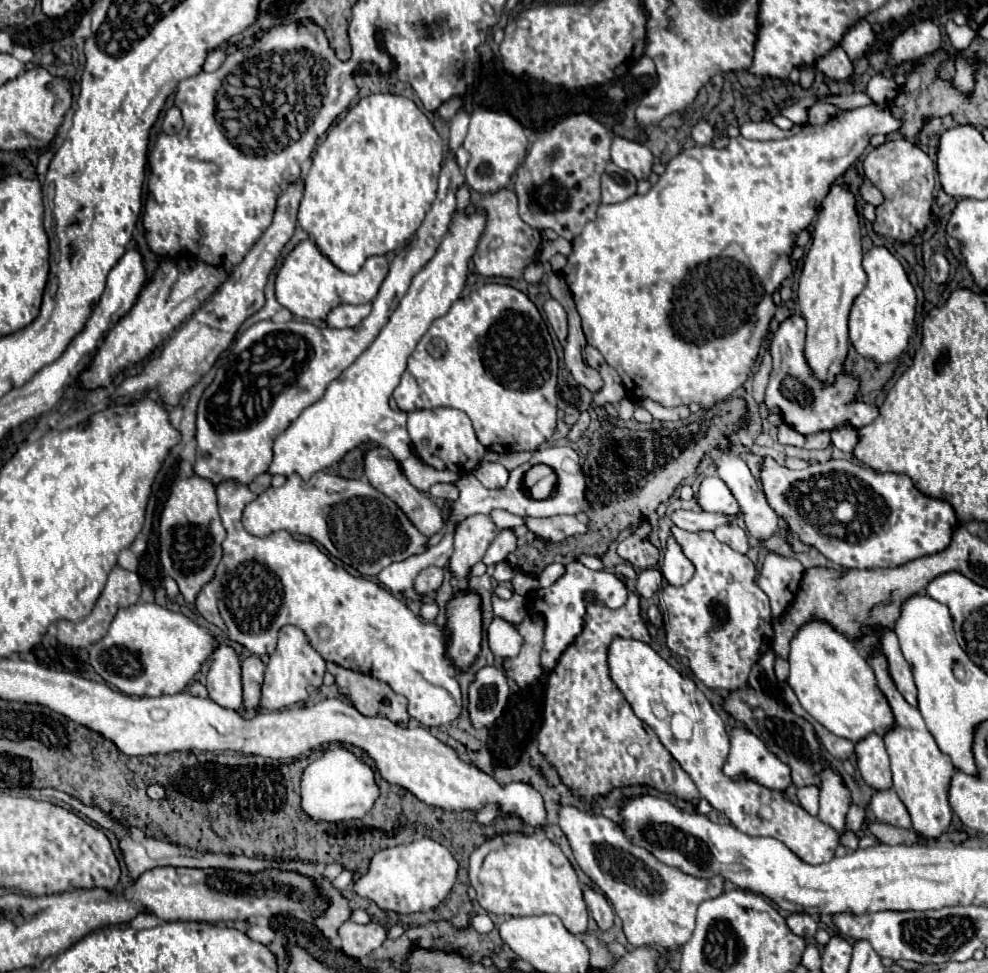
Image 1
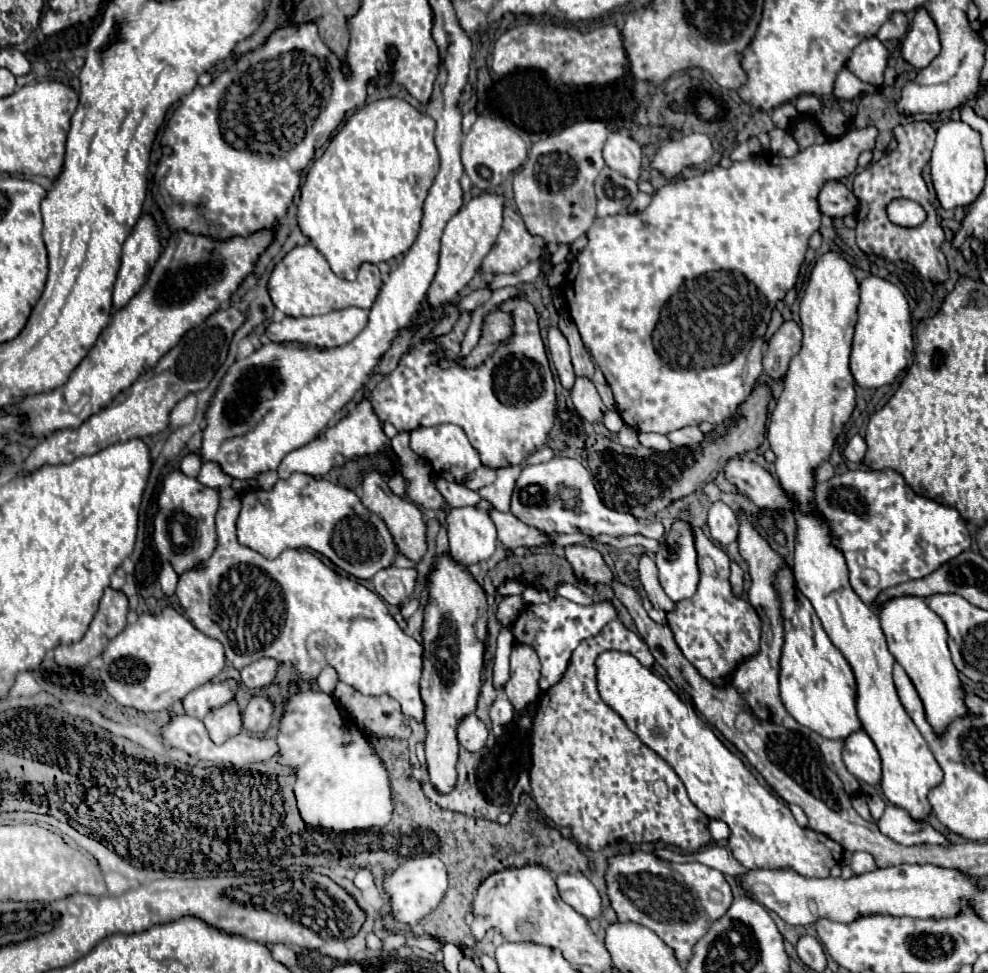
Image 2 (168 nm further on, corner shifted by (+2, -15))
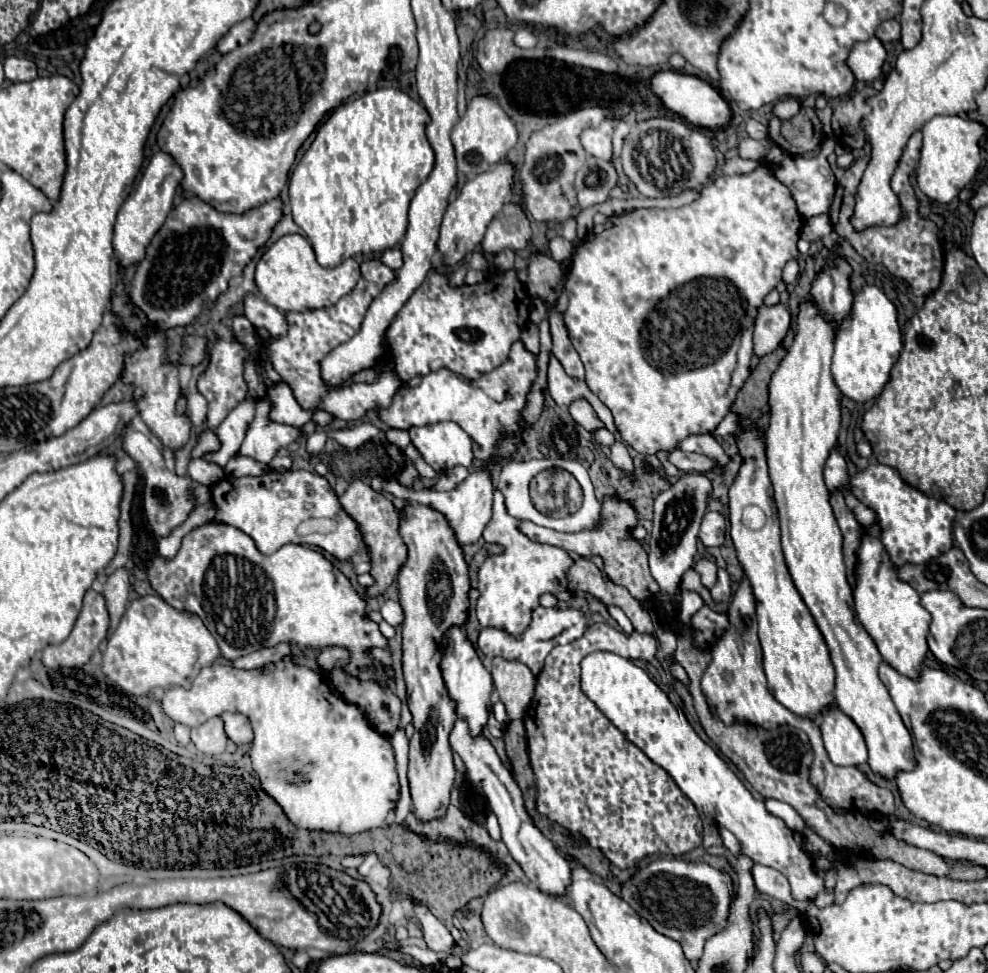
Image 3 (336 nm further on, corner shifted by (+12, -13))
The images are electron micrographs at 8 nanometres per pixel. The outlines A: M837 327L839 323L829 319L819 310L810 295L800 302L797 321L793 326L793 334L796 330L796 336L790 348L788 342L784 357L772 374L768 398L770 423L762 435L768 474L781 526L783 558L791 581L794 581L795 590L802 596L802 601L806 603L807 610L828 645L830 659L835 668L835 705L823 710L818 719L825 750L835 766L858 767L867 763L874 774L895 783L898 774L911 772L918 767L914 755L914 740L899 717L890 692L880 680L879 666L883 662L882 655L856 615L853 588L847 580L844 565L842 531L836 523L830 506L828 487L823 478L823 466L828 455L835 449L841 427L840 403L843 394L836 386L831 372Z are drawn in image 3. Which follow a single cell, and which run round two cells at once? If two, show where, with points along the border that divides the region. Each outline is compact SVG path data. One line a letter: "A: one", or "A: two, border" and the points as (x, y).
A: two, border (835, 705), (852, 720), (863, 735), (867, 749), (867, 763)

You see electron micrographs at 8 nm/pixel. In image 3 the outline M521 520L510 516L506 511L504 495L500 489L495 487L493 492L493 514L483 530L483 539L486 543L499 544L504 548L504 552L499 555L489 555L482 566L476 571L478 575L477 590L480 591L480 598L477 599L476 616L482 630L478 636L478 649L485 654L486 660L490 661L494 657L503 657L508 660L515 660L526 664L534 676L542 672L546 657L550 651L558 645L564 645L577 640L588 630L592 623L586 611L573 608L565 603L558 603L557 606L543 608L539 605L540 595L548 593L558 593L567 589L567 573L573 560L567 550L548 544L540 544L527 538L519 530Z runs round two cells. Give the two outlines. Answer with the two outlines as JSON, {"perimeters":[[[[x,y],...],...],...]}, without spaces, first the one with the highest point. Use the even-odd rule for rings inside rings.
{"perimeters":[[[[495,487],[493,492],[493,514],[492,519],[488,521],[483,530],[483,539],[486,543],[499,544],[504,548],[504,552],[499,555],[489,555],[482,566],[476,571],[478,575],[475,577],[478,580],[477,590],[480,591],[480,598],[477,599],[476,616],[479,624],[482,627],[502,628],[513,636],[519,636],[521,632],[526,630],[527,626],[532,621],[531,612],[539,605],[540,595],[548,593],[558,593],[567,589],[567,573],[573,560],[567,550],[557,546],[549,546],[548,544],[540,544],[527,538],[519,530],[521,520],[510,516],[506,511],[504,495],[500,489]]],[[[558,603],[557,606],[543,608],[538,605],[531,612],[532,621],[524,632],[519,636],[513,636],[502,628],[482,627],[478,636],[478,649],[485,654],[486,660],[494,657],[503,657],[508,660],[515,660],[526,664],[534,676],[542,672],[546,657],[550,651],[558,645],[564,645],[577,640],[588,630],[592,623],[586,611],[573,608],[565,603]]]]}

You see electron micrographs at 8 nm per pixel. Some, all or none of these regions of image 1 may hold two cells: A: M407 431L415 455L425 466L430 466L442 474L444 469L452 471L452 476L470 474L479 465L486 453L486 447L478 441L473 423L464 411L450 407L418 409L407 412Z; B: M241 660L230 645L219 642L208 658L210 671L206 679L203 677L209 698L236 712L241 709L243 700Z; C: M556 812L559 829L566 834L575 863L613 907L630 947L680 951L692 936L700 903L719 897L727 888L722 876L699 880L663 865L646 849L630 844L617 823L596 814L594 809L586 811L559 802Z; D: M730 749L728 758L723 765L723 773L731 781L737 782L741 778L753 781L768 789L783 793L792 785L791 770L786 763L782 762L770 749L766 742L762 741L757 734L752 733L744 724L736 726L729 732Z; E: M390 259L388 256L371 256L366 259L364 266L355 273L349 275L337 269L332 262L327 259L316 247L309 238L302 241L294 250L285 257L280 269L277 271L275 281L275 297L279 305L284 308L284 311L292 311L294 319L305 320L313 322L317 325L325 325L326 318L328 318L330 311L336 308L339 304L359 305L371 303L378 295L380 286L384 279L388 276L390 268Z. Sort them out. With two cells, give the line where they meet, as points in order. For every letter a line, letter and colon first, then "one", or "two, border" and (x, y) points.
A: one
B: one
C: one
D: one
E: one

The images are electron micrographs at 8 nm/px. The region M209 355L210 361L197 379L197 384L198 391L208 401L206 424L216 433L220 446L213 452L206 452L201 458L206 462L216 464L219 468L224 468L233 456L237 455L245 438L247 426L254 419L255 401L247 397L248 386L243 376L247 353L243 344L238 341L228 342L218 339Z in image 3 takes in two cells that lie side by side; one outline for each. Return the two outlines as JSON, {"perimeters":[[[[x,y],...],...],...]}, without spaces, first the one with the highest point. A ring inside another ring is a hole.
{"perimeters":[[[[218,339],[209,353],[210,361],[201,376],[197,379],[198,391],[208,401],[207,425],[216,429],[226,418],[227,414],[238,406],[239,402],[247,399],[248,386],[243,376],[244,360],[247,358],[246,348],[238,341],[228,342]]],[[[247,397],[243,402],[239,402],[224,419],[224,421],[213,429],[220,441],[220,446],[213,452],[206,452],[201,457],[202,460],[216,464],[219,468],[226,467],[226,464],[237,455],[239,447],[249,422],[254,419],[255,401]]]]}

